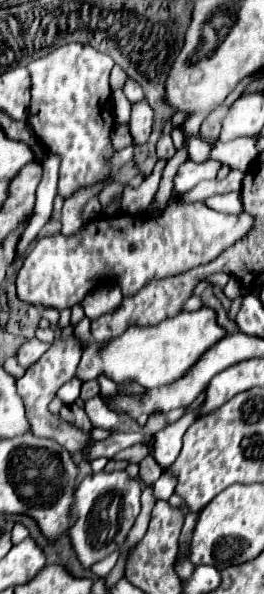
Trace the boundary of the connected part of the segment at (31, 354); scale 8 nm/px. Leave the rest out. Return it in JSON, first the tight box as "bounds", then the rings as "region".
{"bounds":[18,339,50,369],"region":[[[30,339],[30,341],[26,341],[26,343],[20,347],[20,351],[18,351],[18,363],[20,363],[24,369],[28,369],[28,367],[34,365],[48,349],[50,349],[50,343],[42,343],[42,341],[38,341],[38,339]]]}

